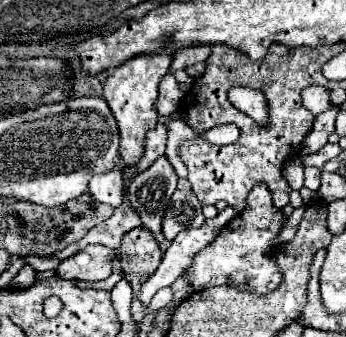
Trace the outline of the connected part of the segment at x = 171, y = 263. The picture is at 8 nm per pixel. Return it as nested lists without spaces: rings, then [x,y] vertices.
[[[225,208],[215,218],[205,222],[199,230],[191,228],[191,230],[179,232],[179,236],[175,236],[175,240],[165,250],[163,262],[157,268],[157,272],[147,282],[143,282],[141,288],[135,292],[139,302],[147,308],[153,294],[163,286],[171,286],[187,270],[187,266],[191,264],[191,256],[195,256],[195,252],[199,252],[199,248],[211,244],[211,240],[215,240],[217,232],[235,216],[237,216],[237,212],[233,208]]]

